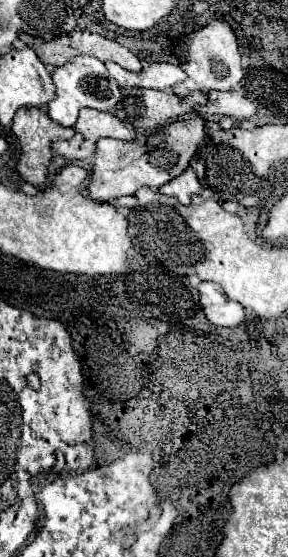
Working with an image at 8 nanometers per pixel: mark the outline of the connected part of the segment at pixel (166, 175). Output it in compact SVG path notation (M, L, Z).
M196 117L190 121L178 121L166 125L160 131L144 131L136 141L116 141L116 139L100 139L98 151L92 161L92 181L90 181L90 197L102 203L114 203L114 199L124 195L134 195L140 187L160 189L164 183L176 179L190 167L190 161L198 149L198 145L206 139L206 123Z

